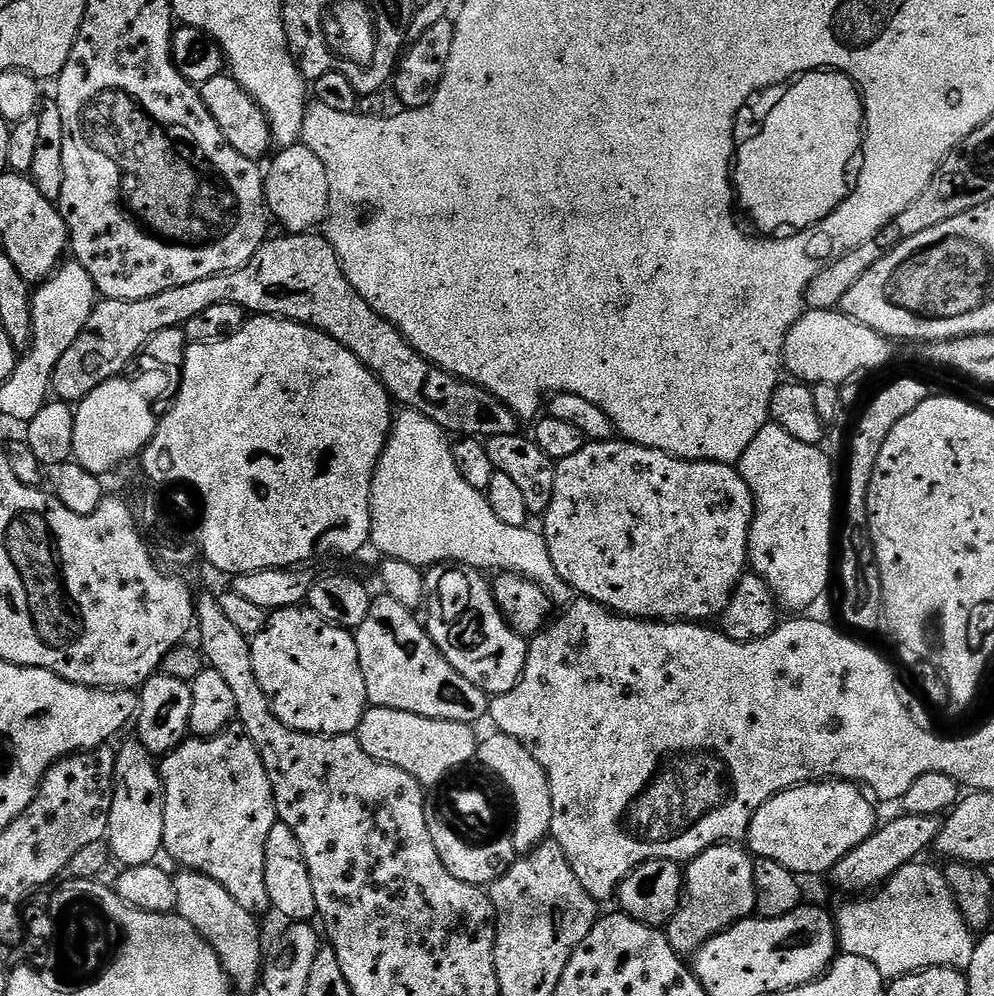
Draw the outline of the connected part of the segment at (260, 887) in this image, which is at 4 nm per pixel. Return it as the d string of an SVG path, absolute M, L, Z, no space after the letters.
M229 726L217 736L205 736L203 738L189 738L183 744L179 744L174 751L163 757L158 764L160 770L160 780L164 784L164 846L163 851L169 852L174 859L180 863L181 869L190 872L201 872L210 878L214 878L214 882L218 882L218 886L222 886L226 890L226 894L230 894L230 898L234 898L234 902L238 902L238 906L242 906L242 910L253 914L261 914L260 912L268 912L271 909L270 894L266 894L266 838L270 838L270 830L278 822L276 815L276 796L272 793L272 783L266 774L266 766L262 762L262 758L258 754L258 750L254 746L254 742L244 733L243 728L239 726Z

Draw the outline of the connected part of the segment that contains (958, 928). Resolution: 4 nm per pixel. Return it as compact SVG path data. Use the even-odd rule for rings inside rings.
M924 862L908 864L893 874L892 879L875 894L857 899L860 900L857 904L844 904L834 912L839 947L847 955L866 958L866 962L873 964L886 978L911 976L926 968L966 970L970 966L970 958L974 958L977 937L964 921L950 886L944 881L943 871L920 863Z

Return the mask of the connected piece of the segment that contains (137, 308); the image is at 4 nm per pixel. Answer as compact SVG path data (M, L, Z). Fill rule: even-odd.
M280 234L275 238L264 241L254 258L246 262L238 270L214 274L210 278L202 278L202 282L186 282L186 286L174 286L174 290L162 290L162 294L154 294L154 298L142 298L141 300L106 300L101 299L93 308L82 334L62 354L58 366L52 375L52 392L61 401L79 402L87 398L102 382L117 379L120 372L136 355L143 353L148 347L150 338L158 334L158 330L167 328L179 328L190 322L194 314L202 314L209 306L218 306L218 302L230 302L242 306L245 313L263 314L265 316L279 316L286 320L296 320L299 324L308 324L311 328L318 328L321 332L328 333L342 346L346 346L353 352L372 373L379 378L388 395L392 397L397 405L413 412L426 414L438 426L442 426L449 434L459 434L461 437L475 436L487 438L490 436L501 436L502 434L517 435L518 417L503 404L494 394L490 394L479 384L472 384L469 380L463 380L457 376L451 376L446 370L442 370L437 364L431 364L424 356L418 355L410 346L410 342L390 323L386 317L380 316L360 295L350 286L350 282L344 273L344 267L340 265L340 259L336 257L336 251L332 249L332 243L320 234Z

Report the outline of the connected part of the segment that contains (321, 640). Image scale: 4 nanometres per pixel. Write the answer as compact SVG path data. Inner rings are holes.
M307 606L278 608L265 619L263 630L251 637L251 641L254 678L258 678L258 686L262 686L262 694L266 694L270 710L287 728L293 728L295 732L308 732L311 736L347 736L355 733L356 728L362 722L366 709L369 707L369 703L366 694L366 678L362 678L362 670L358 662L356 637L349 629L340 628L337 624L330 623L326 618L322 618L322 614L318 614L314 609Z

